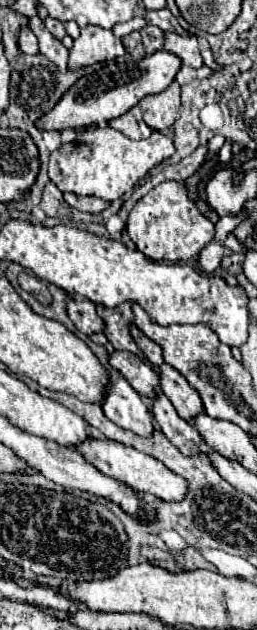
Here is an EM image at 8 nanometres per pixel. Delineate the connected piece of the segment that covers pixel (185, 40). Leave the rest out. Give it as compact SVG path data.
M173 31L165 33L165 49L175 53L185 65L189 67L201 67L203 59L199 55L199 39L197 35L179 35Z

